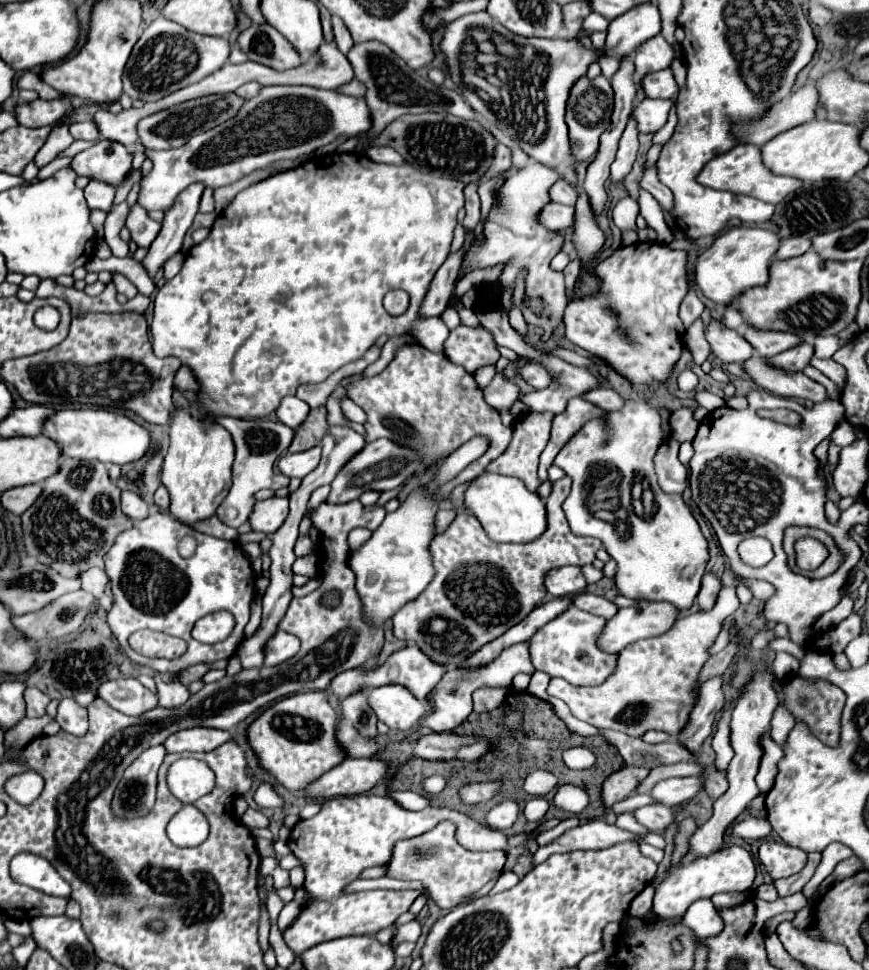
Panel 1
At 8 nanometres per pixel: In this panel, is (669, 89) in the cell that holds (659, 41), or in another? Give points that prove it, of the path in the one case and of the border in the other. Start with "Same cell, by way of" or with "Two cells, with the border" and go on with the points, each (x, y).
Two cells, with the border (642, 79), (647, 74), (652, 74), (653, 72), (659, 72), (659, 70), (670, 68)

